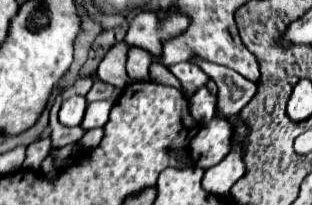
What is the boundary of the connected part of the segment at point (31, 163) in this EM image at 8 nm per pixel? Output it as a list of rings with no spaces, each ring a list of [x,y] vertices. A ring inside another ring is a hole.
[[[44,137],[40,141],[34,141],[28,151],[26,151],[26,161],[24,161],[24,169],[32,169],[38,171],[40,169],[40,159],[44,159],[44,155],[48,155],[48,151],[52,149],[50,137]]]

